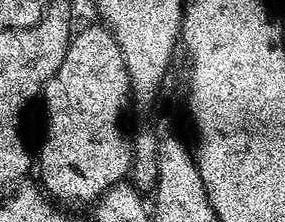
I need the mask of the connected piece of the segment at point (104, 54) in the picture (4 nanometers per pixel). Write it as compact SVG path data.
M96 26L85 27L78 35L76 32L70 38L63 61L45 83L45 140L42 141L41 148L35 151L35 169L37 165L37 171L41 174L40 186L50 196L58 195L61 199L88 205L110 186L126 178L130 160L126 132L123 130L123 120L121 121L125 98L128 100L131 95L129 74L122 63L121 51L118 50L112 35L104 26Z

